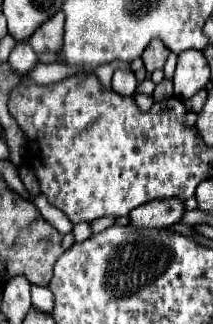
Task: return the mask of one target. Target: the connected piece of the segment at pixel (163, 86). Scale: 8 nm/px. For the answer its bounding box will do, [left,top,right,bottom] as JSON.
[153,78,173,102]

